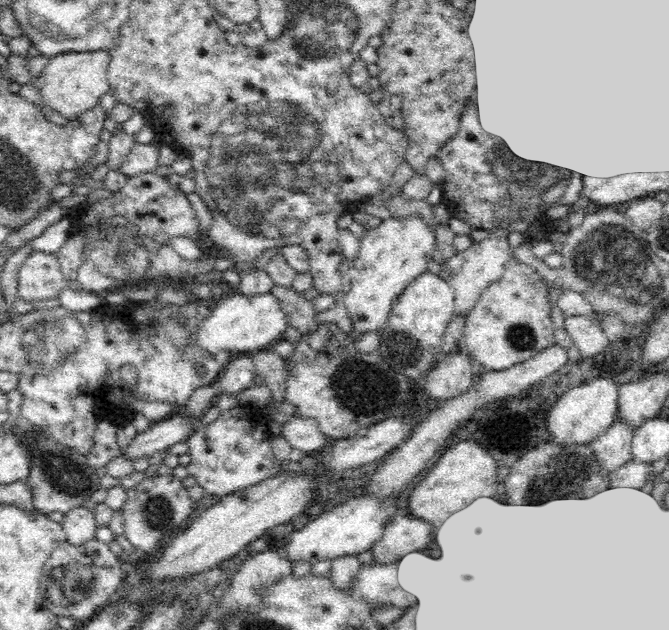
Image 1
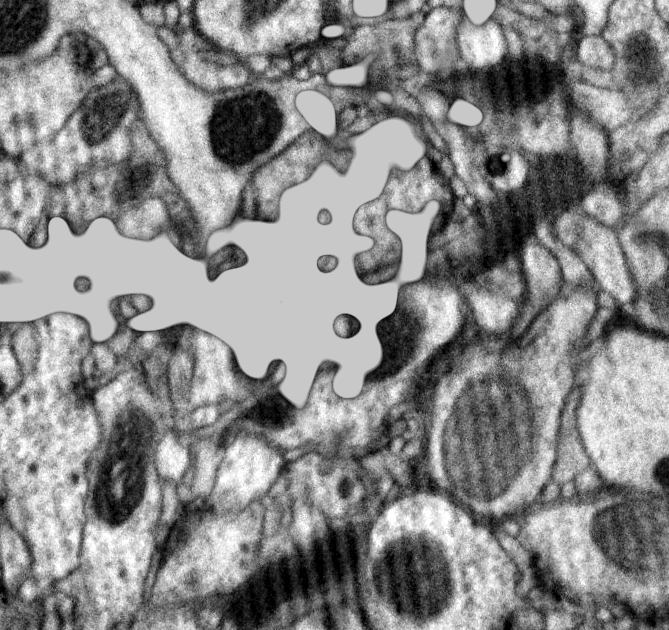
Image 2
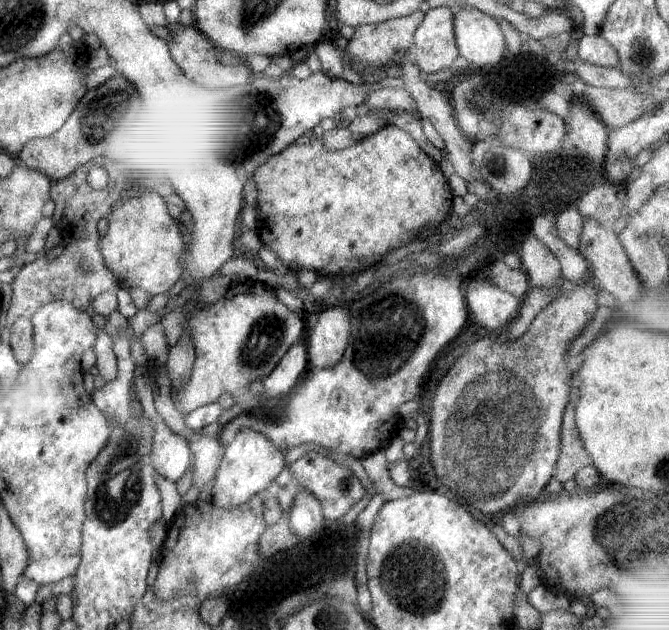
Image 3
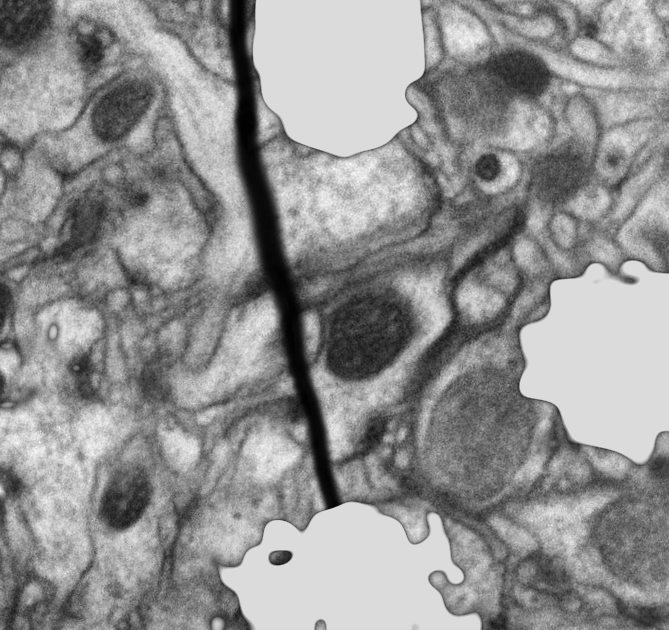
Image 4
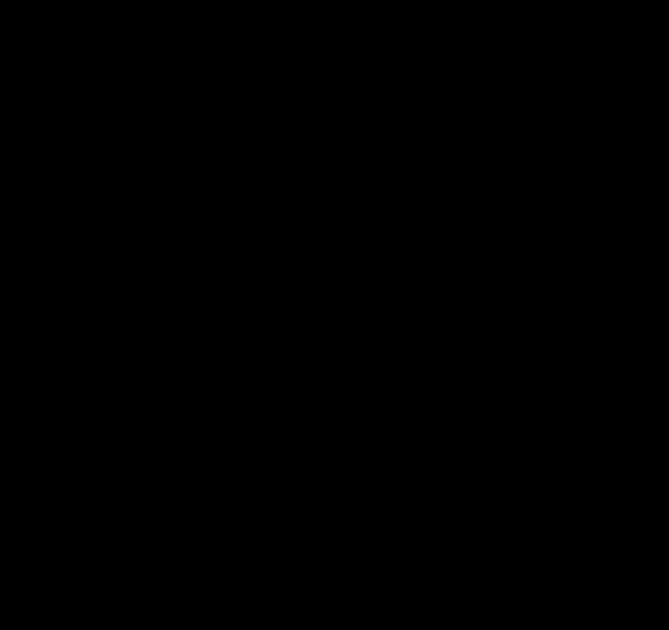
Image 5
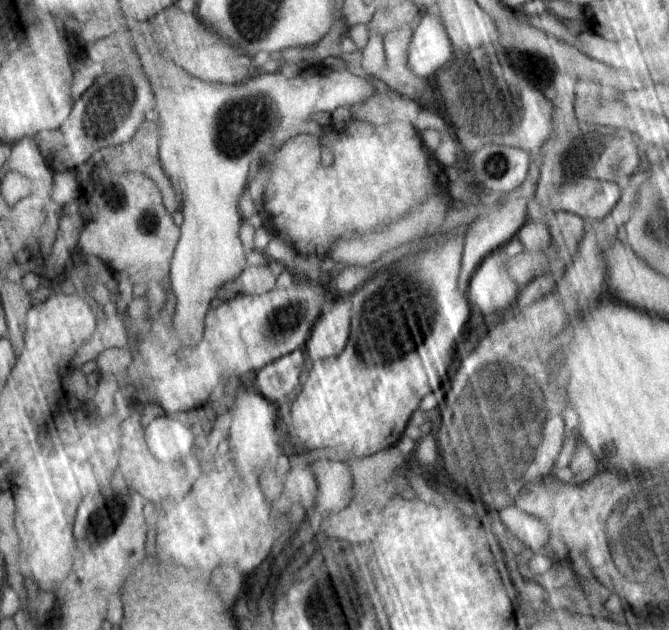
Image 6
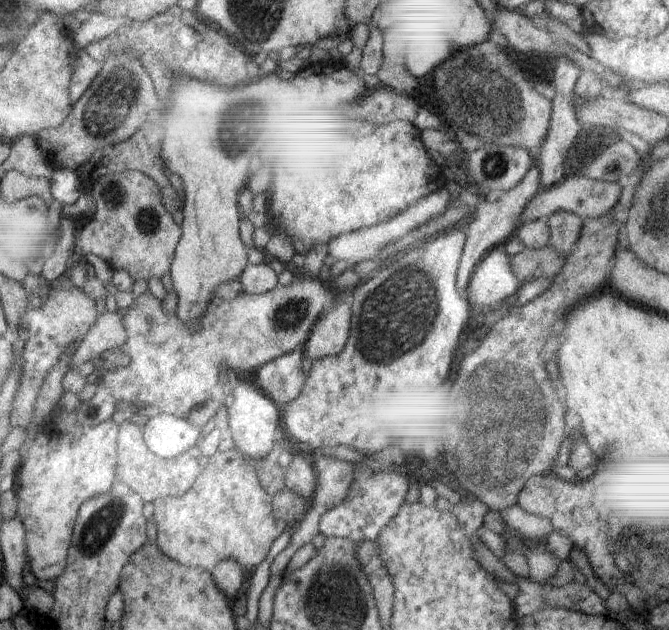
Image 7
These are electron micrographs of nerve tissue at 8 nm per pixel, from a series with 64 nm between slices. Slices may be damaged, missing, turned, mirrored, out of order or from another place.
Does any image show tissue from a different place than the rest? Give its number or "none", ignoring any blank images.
1

